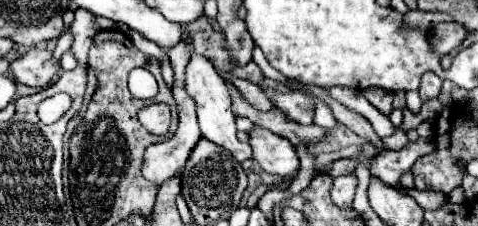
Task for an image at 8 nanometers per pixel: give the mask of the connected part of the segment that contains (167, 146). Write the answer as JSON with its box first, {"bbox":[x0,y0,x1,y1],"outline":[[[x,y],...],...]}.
{"bbox":[143,45,201,185],"outline":[[[177,45],[177,47],[171,49],[169,59],[171,59],[171,67],[175,71],[173,97],[175,97],[177,109],[179,109],[179,127],[177,127],[177,131],[175,131],[175,135],[171,139],[155,143],[155,145],[149,145],[147,151],[145,151],[145,163],[143,163],[143,175],[149,181],[159,183],[159,185],[163,185],[169,177],[173,177],[175,173],[179,173],[183,169],[183,163],[187,161],[187,155],[191,155],[195,143],[201,139],[201,131],[199,131],[197,115],[195,115],[195,101],[183,89],[183,73],[185,73],[185,65],[187,65],[187,59],[189,59],[189,51],[183,45]]]}

